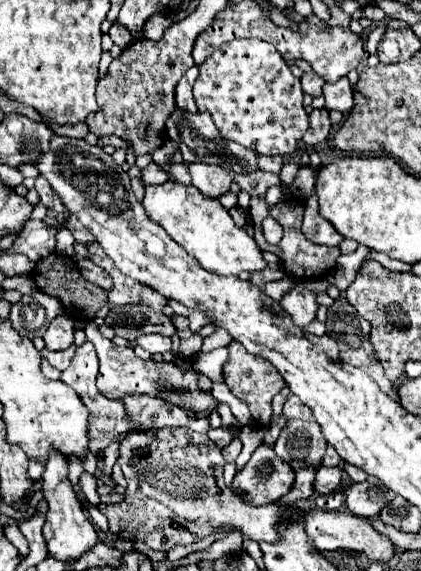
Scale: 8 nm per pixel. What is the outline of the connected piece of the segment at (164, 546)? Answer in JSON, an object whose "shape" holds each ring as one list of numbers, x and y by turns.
{"shape":[[164,427,160,431,146,431,146,433,130,433,120,443,120,459,118,459,122,473,128,481,126,499,118,505,104,505,100,503,98,509,108,517,110,531,116,533,120,539,126,541,142,541,156,551,170,551,176,545,192,545,202,537,212,535,218,529,240,529,244,537,254,541,268,541,274,543,278,539,278,523,282,521,282,509,274,503,262,507,250,507,238,493,226,487,222,471,224,459,220,449,208,439,208,435,196,433,188,427]]}

